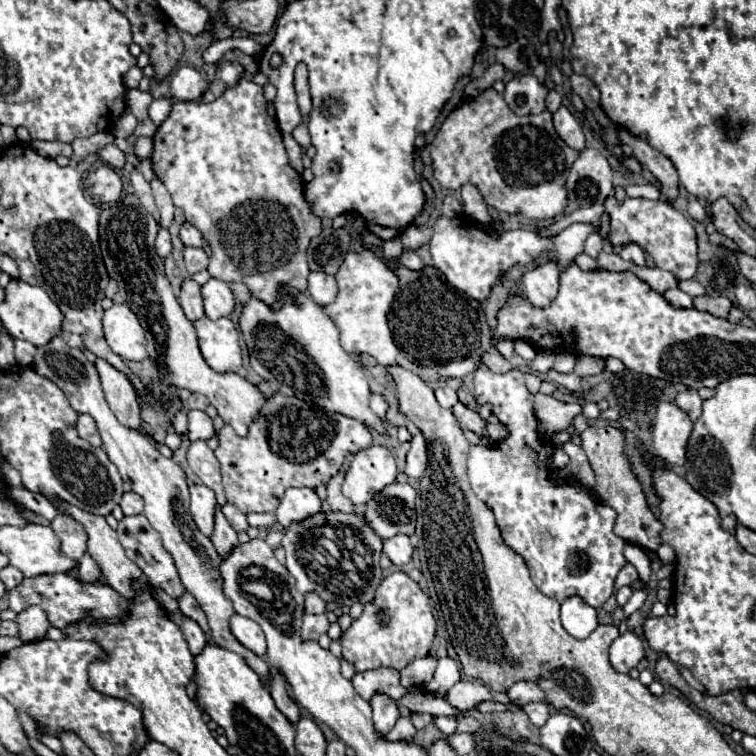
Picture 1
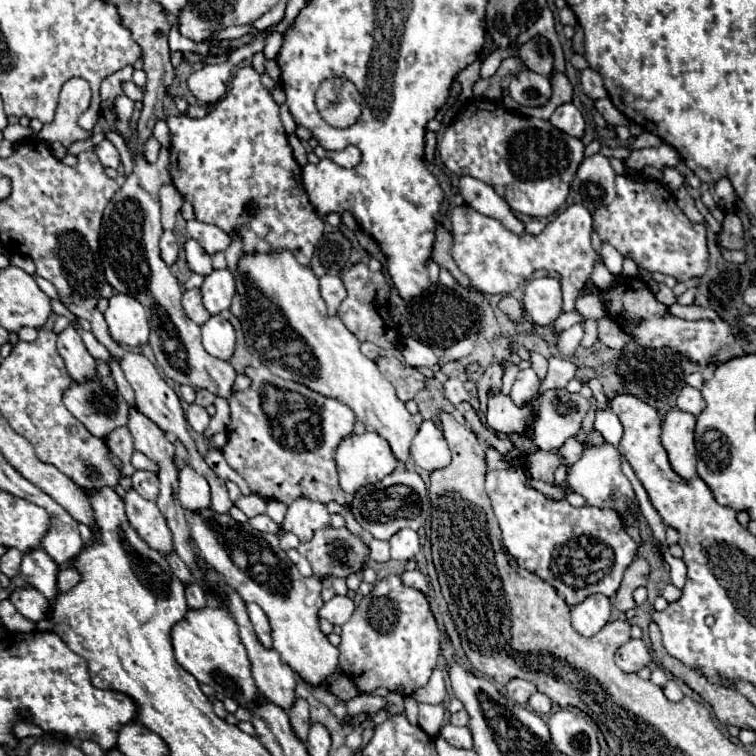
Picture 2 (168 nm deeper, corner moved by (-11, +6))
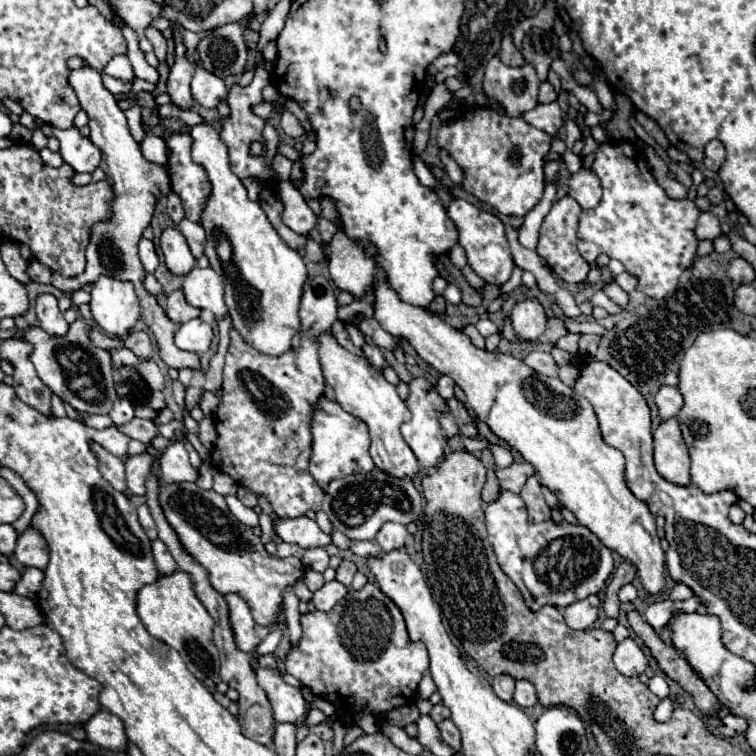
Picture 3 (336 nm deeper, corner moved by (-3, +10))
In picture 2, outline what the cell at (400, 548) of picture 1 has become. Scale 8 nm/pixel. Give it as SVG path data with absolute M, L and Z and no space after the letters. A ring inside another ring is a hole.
M401 529L391 537L391 559L409 561L419 553L419 535L413 529Z

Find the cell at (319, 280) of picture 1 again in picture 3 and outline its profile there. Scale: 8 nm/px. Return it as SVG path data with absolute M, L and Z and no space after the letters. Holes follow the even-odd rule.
M313 277L299 307L301 329L291 349L279 357L267 357L251 349L235 327L229 331L229 349L223 367L223 397L215 413L217 441L211 449L215 469L227 473L235 483L249 487L273 505L283 519L299 517L305 511L319 511L323 489L307 471L311 457L309 423L313 409L323 395L323 373L319 365L319 333L327 333L337 319L333 285L325 277Z

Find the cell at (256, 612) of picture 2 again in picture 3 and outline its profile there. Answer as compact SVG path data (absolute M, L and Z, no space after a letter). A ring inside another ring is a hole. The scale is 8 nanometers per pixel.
M227 593L223 597L225 597L227 607L229 607L229 621L231 621L231 629L235 633L235 643L245 653L251 653L261 643L261 637L257 633L257 625L255 625L253 617L251 617L249 607L235 593Z

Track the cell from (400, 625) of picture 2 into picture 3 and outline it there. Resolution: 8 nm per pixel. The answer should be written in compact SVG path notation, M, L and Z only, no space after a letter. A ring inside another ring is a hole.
M367 583L361 591L349 591L331 611L307 611L301 613L301 639L297 645L291 645L283 671L291 673L301 681L313 695L327 699L335 705L337 717L345 723L351 723L357 713L385 715L391 709L409 705L417 697L417 687L423 673L429 669L429 655L423 643L411 643L407 635L405 621L397 605L381 593L375 583Z

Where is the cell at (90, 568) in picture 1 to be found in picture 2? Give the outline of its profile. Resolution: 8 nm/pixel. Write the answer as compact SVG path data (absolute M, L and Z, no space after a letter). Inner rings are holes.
M63 569L59 573L59 591L71 591L79 583L79 571L75 569Z

